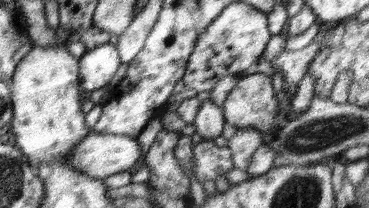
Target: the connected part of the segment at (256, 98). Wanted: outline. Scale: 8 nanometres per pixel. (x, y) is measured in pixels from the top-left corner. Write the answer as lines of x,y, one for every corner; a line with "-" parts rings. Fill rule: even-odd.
242,75
236,88
222,104
225,122
235,127
254,126
259,131
275,134
273,124
279,102
276,96
268,75

